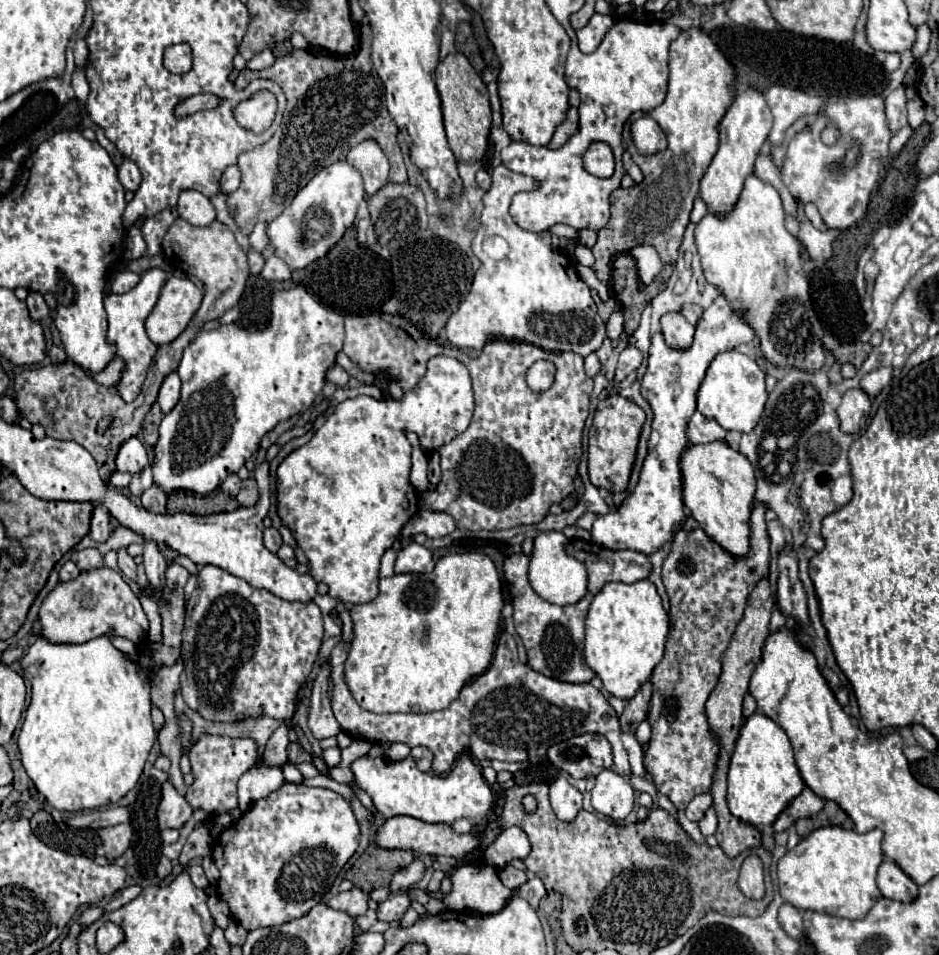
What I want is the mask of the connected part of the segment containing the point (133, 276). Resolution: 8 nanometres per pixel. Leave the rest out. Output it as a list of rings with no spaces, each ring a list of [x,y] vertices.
[[[121,271],[117,277],[115,277],[115,281],[113,281],[113,285],[111,285],[111,291],[113,293],[127,293],[127,291],[131,291],[137,283],[139,283],[139,275],[137,273],[133,273],[133,271]]]

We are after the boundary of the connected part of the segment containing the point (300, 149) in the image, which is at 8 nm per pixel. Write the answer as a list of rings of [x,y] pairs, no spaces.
[[[365,25],[361,27],[361,41],[359,49],[351,55],[345,57],[333,57],[333,55],[311,55],[309,51],[303,49],[293,49],[289,55],[277,57],[275,63],[269,69],[263,71],[241,71],[235,85],[247,85],[249,81],[257,77],[267,77],[273,79],[275,83],[281,85],[287,97],[287,111],[283,115],[283,131],[277,131],[267,143],[261,147],[255,147],[251,151],[245,151],[239,155],[239,169],[241,169],[241,187],[233,193],[227,195],[227,205],[233,211],[233,217],[239,225],[239,229],[249,235],[251,229],[255,227],[257,221],[273,221],[297,195],[305,183],[317,175],[323,167],[345,159],[347,151],[365,141],[365,139],[375,139],[381,149],[385,151],[389,163],[391,163],[391,183],[405,183],[407,181],[407,169],[401,157],[401,149],[397,145],[397,125],[391,119],[387,107],[385,107],[385,93],[381,91],[381,79],[377,77],[373,63],[371,63],[371,29]]]

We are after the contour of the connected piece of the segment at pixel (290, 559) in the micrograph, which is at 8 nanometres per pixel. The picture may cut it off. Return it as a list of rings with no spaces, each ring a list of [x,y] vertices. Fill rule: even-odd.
[[[283,545],[283,547],[277,551],[277,555],[279,555],[279,559],[281,559],[285,565],[289,565],[289,567],[297,567],[297,559],[295,559],[295,551],[293,551],[293,547]]]

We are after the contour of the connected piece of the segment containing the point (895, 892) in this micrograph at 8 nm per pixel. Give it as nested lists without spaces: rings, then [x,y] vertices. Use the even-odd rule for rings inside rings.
[[[883,861],[877,875],[877,887],[883,897],[911,903],[917,897],[917,885],[893,861]]]

